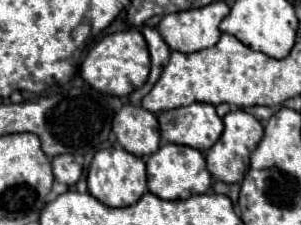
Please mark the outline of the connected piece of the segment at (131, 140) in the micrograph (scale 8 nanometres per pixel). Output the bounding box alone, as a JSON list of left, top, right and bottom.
[113,104,161,158]

